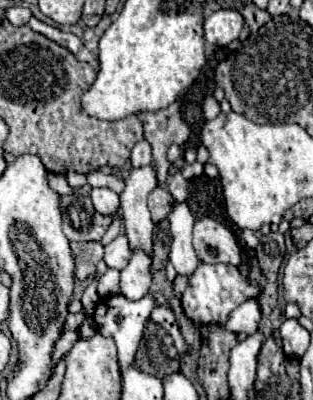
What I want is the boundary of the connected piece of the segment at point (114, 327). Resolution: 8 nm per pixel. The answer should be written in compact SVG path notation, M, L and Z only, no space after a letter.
M117 294L117 296L111 296L111 298L101 298L97 302L95 312L93 312L97 332L103 334L103 336L111 336L115 340L117 350L119 350L119 368L121 368L121 372L125 372L125 368L129 368L133 364L135 352L137 352L139 342L143 338L145 322L149 320L149 314L151 314L153 308L155 308L155 300L153 300L151 294L143 296L141 300L127 300L127 298Z

